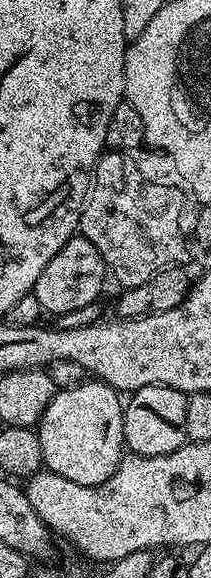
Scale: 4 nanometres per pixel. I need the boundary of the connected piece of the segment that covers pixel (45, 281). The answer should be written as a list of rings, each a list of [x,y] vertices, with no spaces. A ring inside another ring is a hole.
[[[78,233],[62,246],[60,253],[56,253],[56,257],[48,261],[48,265],[44,265],[44,273],[40,273],[32,294],[36,297],[36,301],[40,301],[42,310],[47,316],[57,317],[71,313],[72,310],[83,309],[86,305],[98,303],[102,282],[107,282],[107,279],[108,272],[96,245],[92,245],[92,241],[88,241]]]

